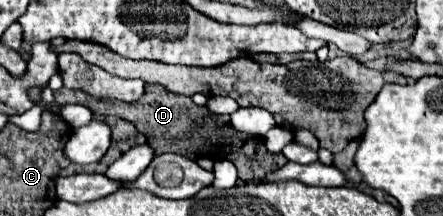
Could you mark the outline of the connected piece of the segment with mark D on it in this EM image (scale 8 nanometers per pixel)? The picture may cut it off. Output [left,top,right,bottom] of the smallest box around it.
[55,84,285,182]

